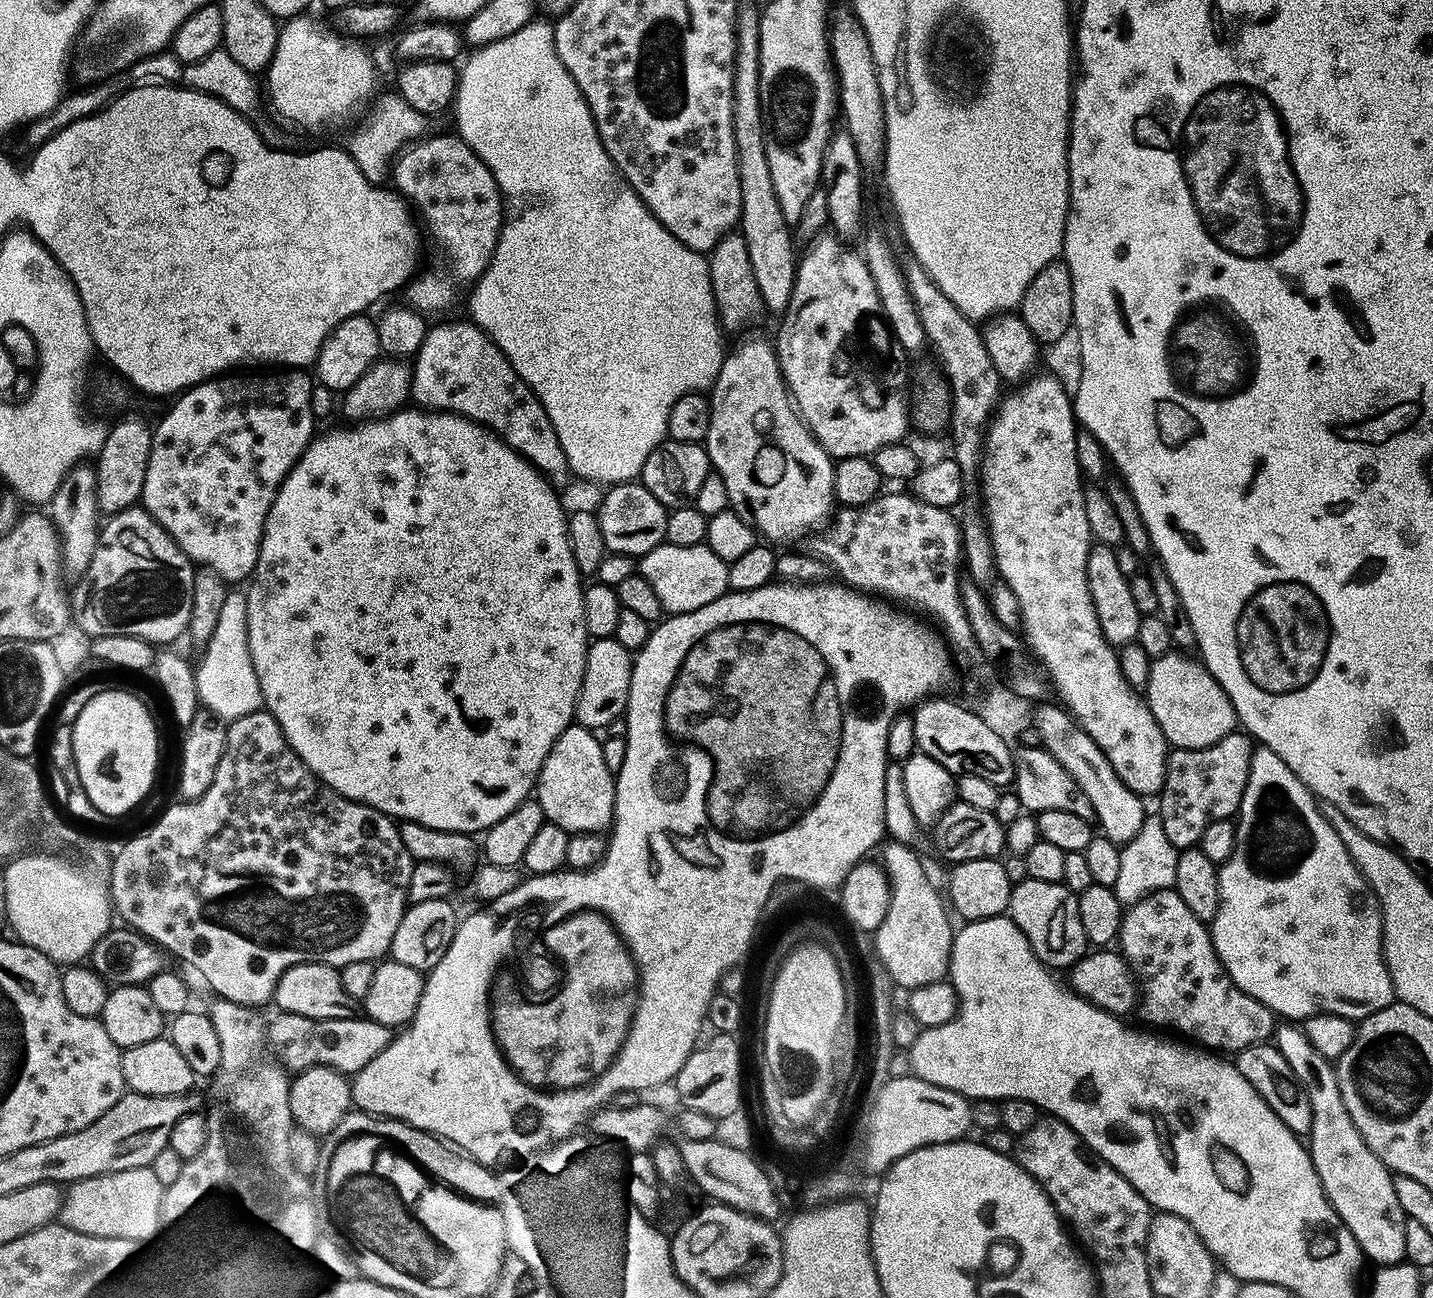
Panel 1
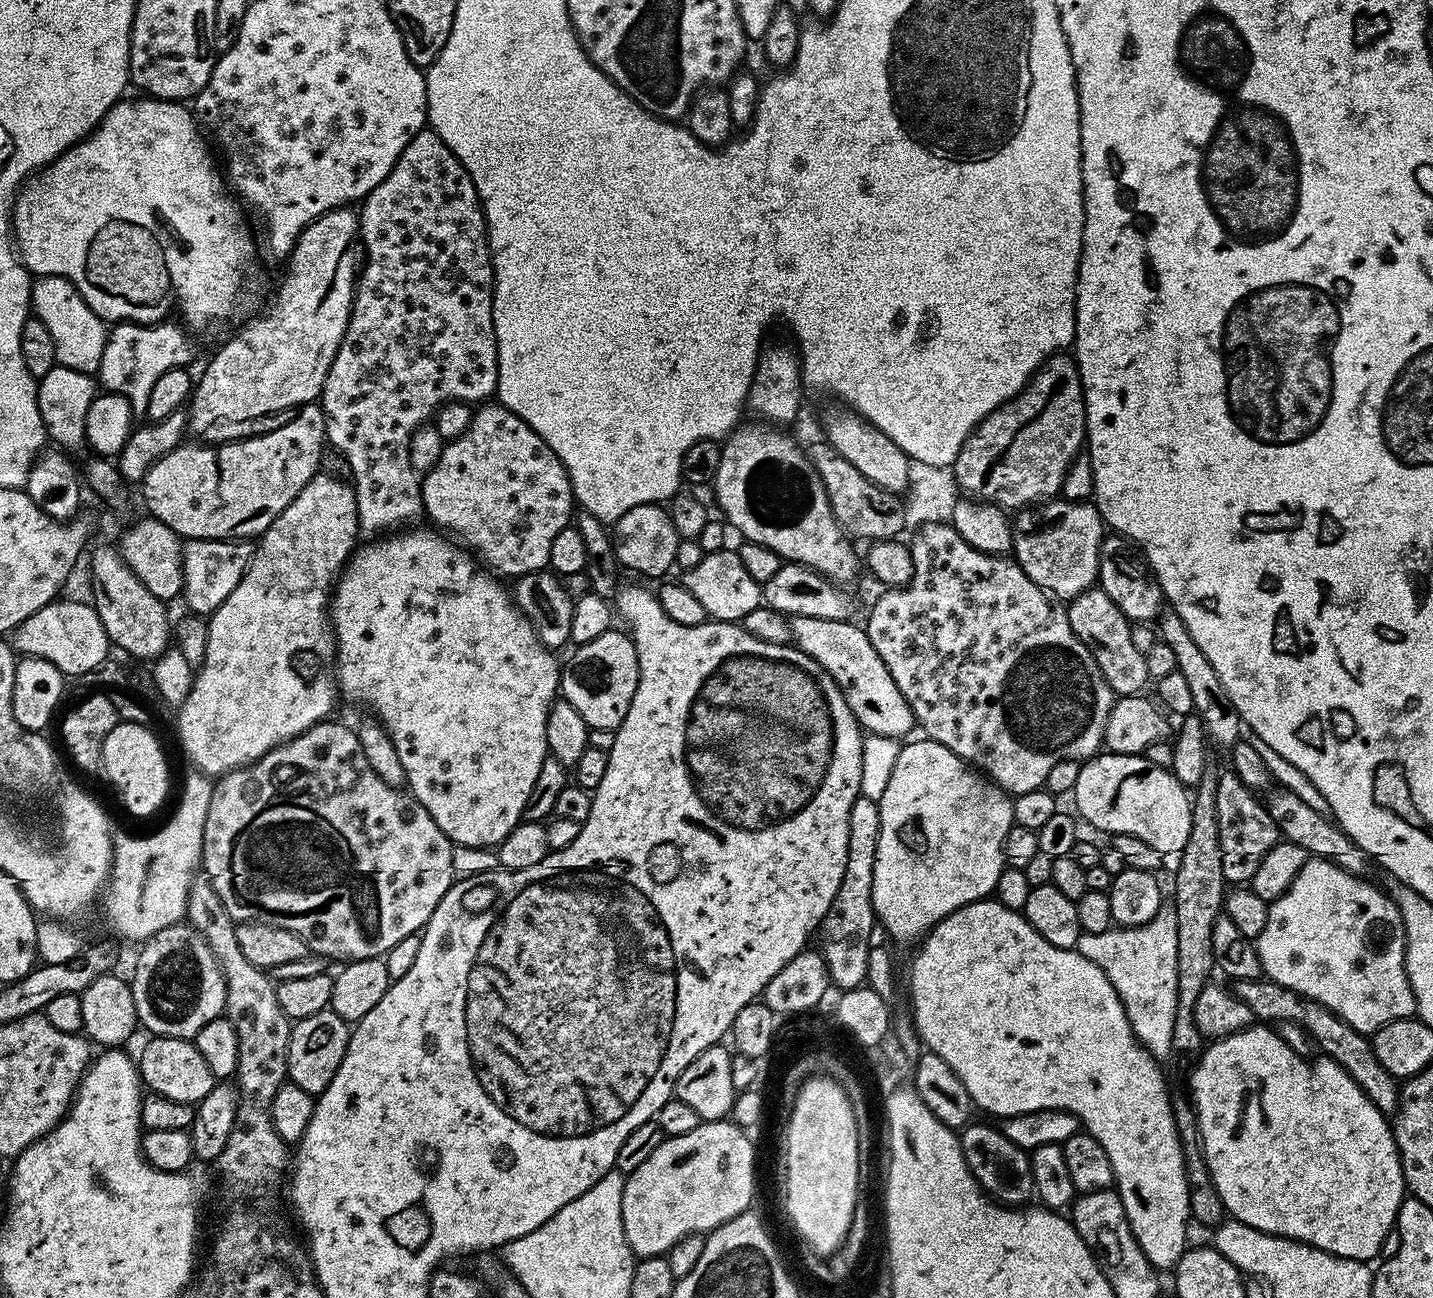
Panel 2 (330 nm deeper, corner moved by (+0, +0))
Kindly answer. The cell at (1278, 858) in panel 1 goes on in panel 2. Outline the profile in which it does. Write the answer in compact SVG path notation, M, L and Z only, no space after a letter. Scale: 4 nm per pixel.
M1308 859L1286 894L1269 903L1266 930L1254 942L1267 979L1326 1006L1354 1030L1365 1034L1377 1032L1395 1020L1407 1020L1416 1012L1416 999L1404 969L1406 938L1402 914L1389 893L1387 896L1379 892L1368 882L1328 860Z

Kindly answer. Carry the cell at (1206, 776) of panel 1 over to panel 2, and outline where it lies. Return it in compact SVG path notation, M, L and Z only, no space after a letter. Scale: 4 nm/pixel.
M1228 770L1221 775L1217 790L1218 834L1222 848L1222 874L1232 886L1247 885L1254 872L1275 844L1281 843L1279 826L1270 818L1263 799L1253 789L1247 788L1235 772Z

